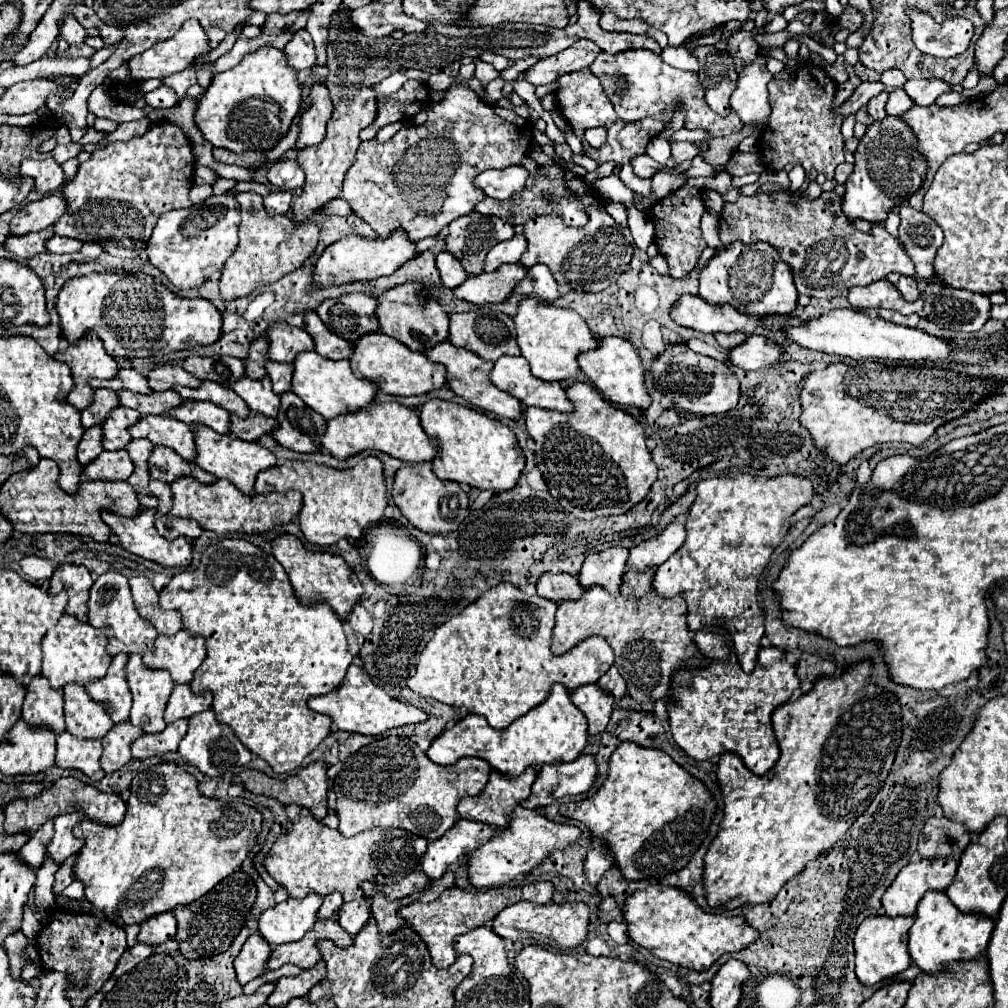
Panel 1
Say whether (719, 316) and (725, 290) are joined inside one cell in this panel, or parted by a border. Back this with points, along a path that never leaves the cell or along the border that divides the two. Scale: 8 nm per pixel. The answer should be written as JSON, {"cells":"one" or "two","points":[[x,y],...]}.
{"cells":"two","points":[[698,294],[710,305],[729,305],[740,311],[740,313],[753,315],[761,320]]}

